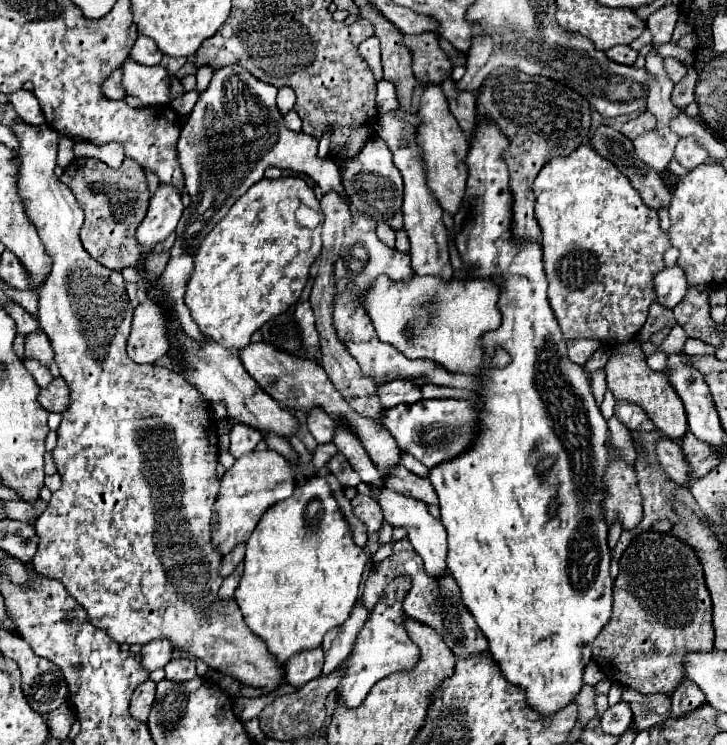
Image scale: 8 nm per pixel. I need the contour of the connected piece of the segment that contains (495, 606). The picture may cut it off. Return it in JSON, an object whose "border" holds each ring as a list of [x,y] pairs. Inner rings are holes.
{"border":[[[478,118],[476,128],[470,136],[470,148],[466,154],[466,168],[468,168],[468,180],[466,180],[466,192],[462,198],[462,204],[458,212],[454,214],[454,236],[456,236],[456,248],[460,254],[460,260],[464,266],[470,266],[468,270],[462,270],[460,278],[480,278],[480,280],[490,280],[498,286],[498,310],[502,314],[502,324],[498,330],[486,332],[480,340],[482,350],[484,350],[484,368],[476,374],[478,388],[476,394],[478,398],[472,400],[472,408],[476,410],[478,416],[478,430],[474,444],[466,450],[466,454],[458,454],[458,458],[452,458],[450,462],[442,462],[442,466],[430,468],[430,482],[438,494],[440,500],[440,520],[448,532],[448,570],[456,578],[460,592],[462,592],[462,602],[470,610],[470,614],[476,618],[476,624],[484,632],[490,644],[490,654],[498,662],[504,678],[520,688],[526,690],[526,700],[528,704],[538,710],[540,714],[554,714],[562,706],[574,700],[574,696],[582,688],[582,672],[584,666],[592,660],[592,642],[598,636],[598,632],[606,626],[610,620],[610,610],[612,610],[612,578],[608,574],[610,568],[610,548],[608,548],[608,526],[602,522],[602,498],[606,498],[606,490],[602,490],[602,474],[606,472],[606,462],[608,460],[608,424],[604,416],[600,414],[600,408],[592,396],[590,390],[590,376],[584,366],[568,360],[568,350],[566,350],[566,338],[562,334],[562,328],[558,326],[558,320],[554,318],[554,312],[550,308],[546,288],[546,272],[542,266],[542,248],[538,242],[530,238],[516,238],[512,234],[512,192],[510,192],[510,178],[508,178],[508,166],[502,158],[502,154],[508,150],[508,138],[498,130],[496,122],[490,118]],[[498,348],[510,354],[510,364],[504,368],[490,368],[492,358],[496,356]],[[554,458],[554,464],[550,470],[540,470],[538,464],[542,460]],[[558,502],[556,514],[550,516],[550,504]]]}

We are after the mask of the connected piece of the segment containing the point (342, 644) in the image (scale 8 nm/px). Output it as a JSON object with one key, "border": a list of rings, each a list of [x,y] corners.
{"border":[[[358,602],[354,606],[350,618],[342,626],[338,626],[338,628],[330,630],[330,634],[326,634],[326,638],[322,642],[322,650],[326,656],[322,674],[330,674],[334,668],[344,664],[350,650],[354,648],[354,636],[358,636],[358,630],[362,630],[362,626],[366,624],[366,618],[368,618],[368,610],[362,606],[362,602]]]}

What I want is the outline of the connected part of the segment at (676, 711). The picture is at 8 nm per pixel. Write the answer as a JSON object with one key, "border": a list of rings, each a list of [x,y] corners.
{"border":[[[684,678],[672,694],[672,714],[682,716],[682,714],[698,708],[700,704],[704,704],[704,700],[706,698],[704,698],[702,690],[698,690],[698,686],[694,682]]]}

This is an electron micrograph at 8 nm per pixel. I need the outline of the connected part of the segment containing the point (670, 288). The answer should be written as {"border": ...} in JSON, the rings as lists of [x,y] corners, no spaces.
{"border":[[[674,266],[674,268],[664,268],[662,272],[658,272],[654,276],[654,292],[656,292],[656,300],[666,306],[666,308],[674,308],[678,302],[682,302],[682,298],[686,296],[686,278],[684,272]]]}

